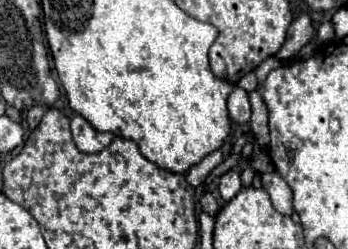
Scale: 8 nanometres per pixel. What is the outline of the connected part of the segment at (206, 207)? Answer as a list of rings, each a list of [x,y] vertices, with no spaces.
[[[208,190],[202,192],[202,196],[200,196],[200,206],[202,206],[204,212],[208,212],[208,214],[212,214],[212,216],[216,216],[216,212],[218,212],[218,204],[216,204],[214,196],[212,196]]]

